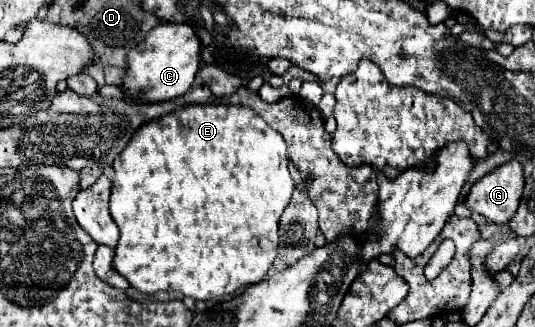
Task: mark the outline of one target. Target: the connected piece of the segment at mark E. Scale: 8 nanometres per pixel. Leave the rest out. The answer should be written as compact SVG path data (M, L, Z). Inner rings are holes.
M191 103L189 107L183 105L173 113L167 113L163 117L151 119L143 127L135 131L135 135L129 139L121 155L115 159L113 169L113 187L111 187L111 217L117 223L121 237L115 249L115 259L113 259L113 269L119 271L131 287L143 291L143 293L157 293L157 291L181 291L187 297L193 299L213 299L221 295L231 295L233 291L259 283L275 255L277 255L277 245L279 245L279 233L277 233L277 223L281 213L285 211L291 195L293 195L293 179L289 175L289 159L285 151L285 141L279 133L275 133L251 107L247 105L233 105L233 103Z

